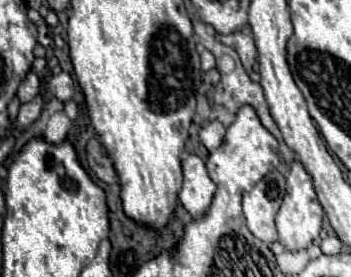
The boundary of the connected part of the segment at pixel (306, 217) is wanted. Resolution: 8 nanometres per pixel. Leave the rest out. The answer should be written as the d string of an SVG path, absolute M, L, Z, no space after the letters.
M295 160L291 164L289 178L287 178L287 194L283 198L283 204L281 204L279 212L277 212L277 216L275 216L279 242L285 246L287 252L305 250L315 238L319 238L321 222L323 222L323 208L321 208L321 204L317 200L311 176L303 168L303 164L299 164L299 160Z

